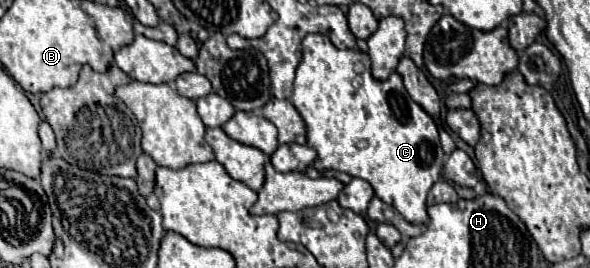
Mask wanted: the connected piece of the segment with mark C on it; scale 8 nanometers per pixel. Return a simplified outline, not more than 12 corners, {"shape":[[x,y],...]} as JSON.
{"shape":[[303,39],[291,103],[315,169],[371,183],[409,223],[445,153],[367,53]]}

